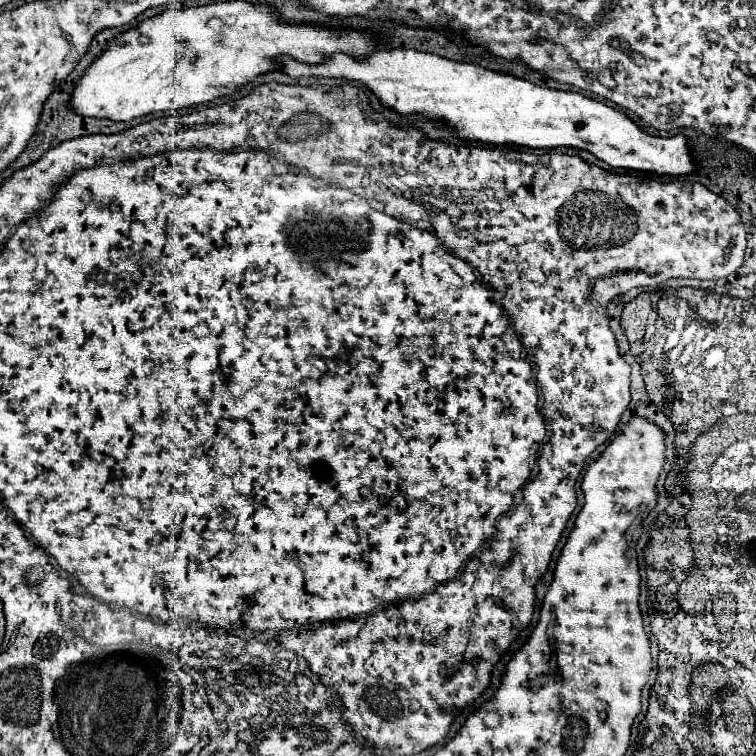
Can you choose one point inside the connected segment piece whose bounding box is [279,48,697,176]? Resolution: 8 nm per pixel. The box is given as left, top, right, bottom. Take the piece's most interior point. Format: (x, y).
(481, 104)

